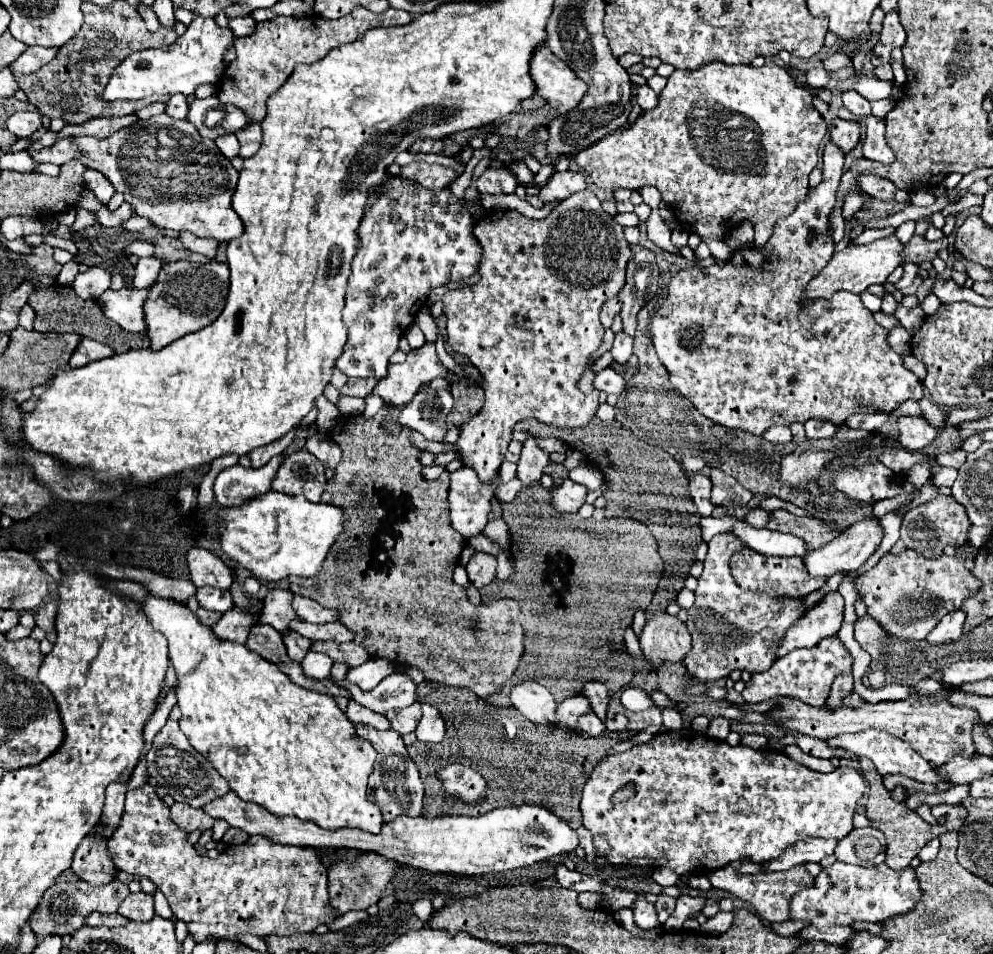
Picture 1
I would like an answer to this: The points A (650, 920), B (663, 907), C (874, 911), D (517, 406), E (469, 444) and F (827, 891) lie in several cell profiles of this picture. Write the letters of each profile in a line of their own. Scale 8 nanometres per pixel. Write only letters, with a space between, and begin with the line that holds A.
A
B
C F
D E

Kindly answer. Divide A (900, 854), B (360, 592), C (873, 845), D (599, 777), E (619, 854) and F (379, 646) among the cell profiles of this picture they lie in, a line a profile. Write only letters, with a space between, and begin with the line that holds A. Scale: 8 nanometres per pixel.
A
B F
C
D E

